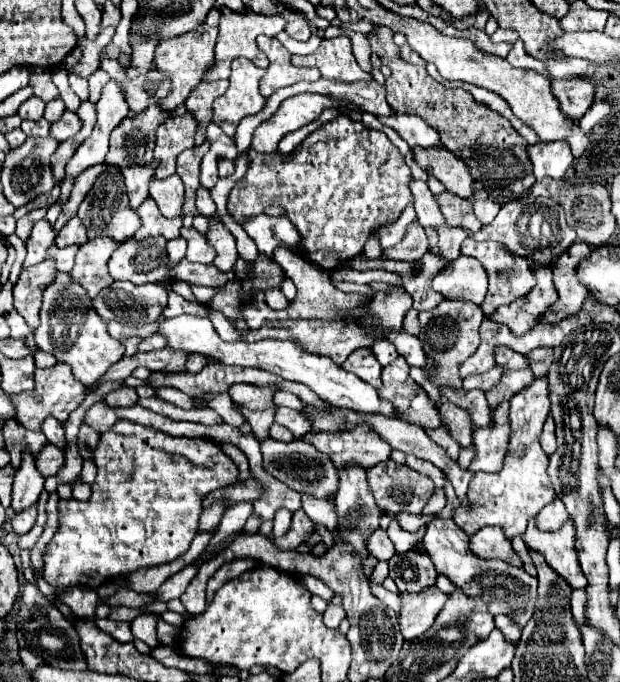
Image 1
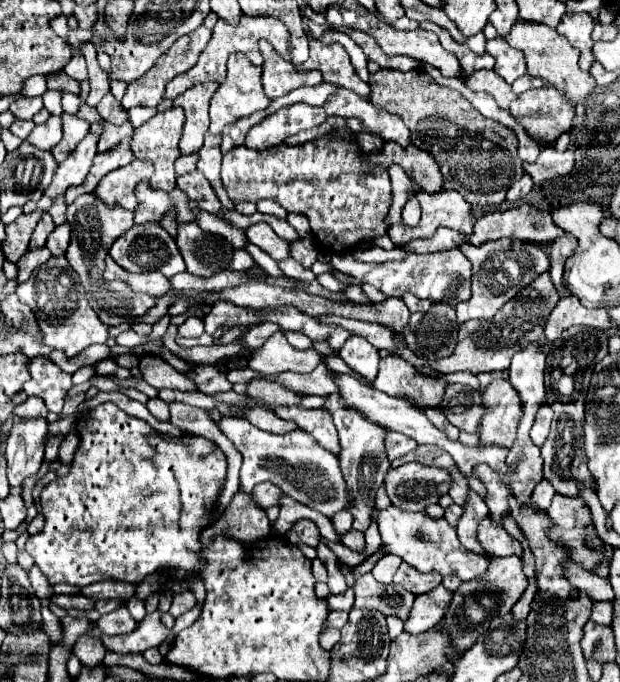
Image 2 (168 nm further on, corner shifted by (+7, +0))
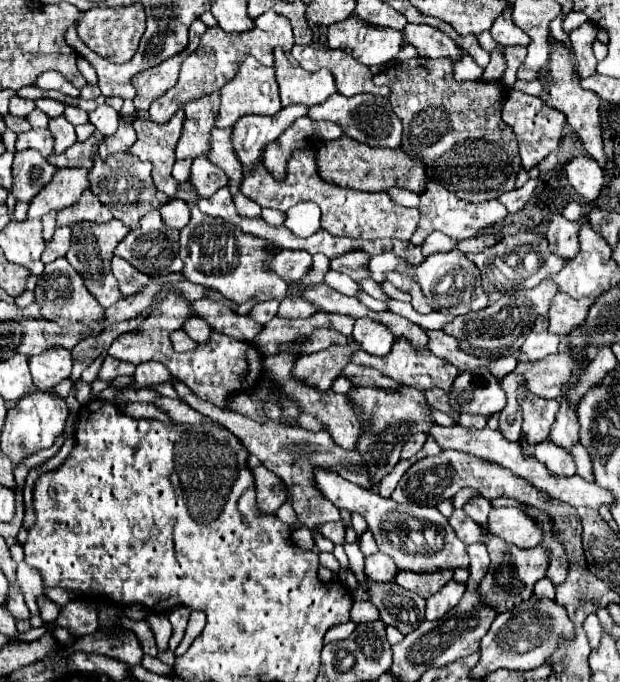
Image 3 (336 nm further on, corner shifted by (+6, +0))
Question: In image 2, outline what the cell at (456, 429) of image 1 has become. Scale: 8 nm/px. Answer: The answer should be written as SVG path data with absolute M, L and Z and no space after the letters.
M449 384L441 402L441 408L447 420L465 432L477 432L483 418L483 398L481 390L463 386L463 384Z

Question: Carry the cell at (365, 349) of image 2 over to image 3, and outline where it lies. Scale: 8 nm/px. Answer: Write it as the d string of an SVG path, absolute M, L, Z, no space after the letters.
M370 318L356 320L352 338L364 352L372 356L386 356L394 344L394 336L390 334L390 330Z

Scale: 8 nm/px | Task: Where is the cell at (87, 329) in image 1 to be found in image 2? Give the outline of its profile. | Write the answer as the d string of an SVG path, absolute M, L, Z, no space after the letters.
M55 256L51 258L51 262L39 266L27 282L17 286L17 294L21 296L21 302L29 304L29 308L37 316L47 346L63 350L67 356L75 356L91 344L107 342L107 326L99 320L95 310L87 302L85 290L65 256Z

